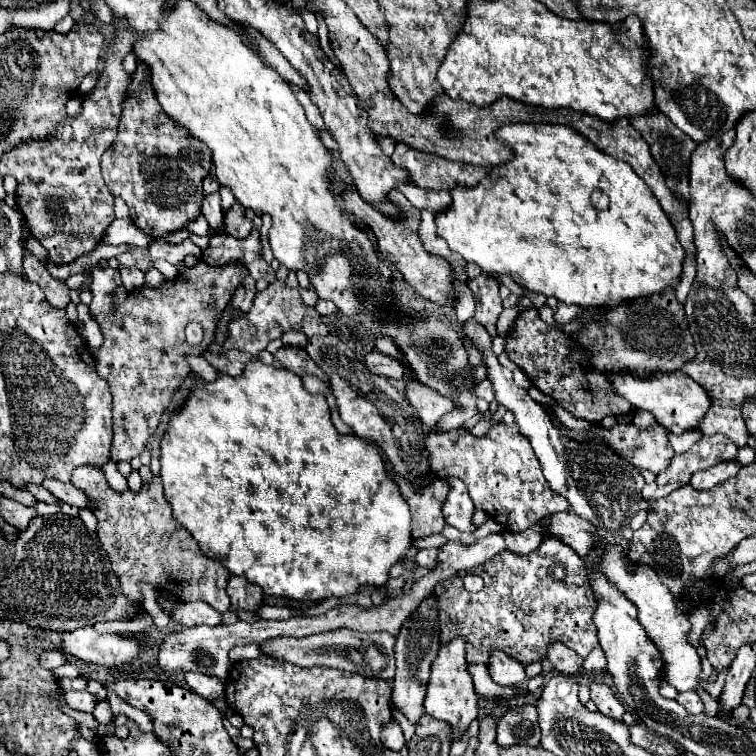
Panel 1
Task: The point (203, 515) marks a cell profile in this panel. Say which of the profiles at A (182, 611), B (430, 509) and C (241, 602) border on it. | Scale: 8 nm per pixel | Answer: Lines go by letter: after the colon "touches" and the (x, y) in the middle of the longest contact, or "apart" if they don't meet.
A: apart
B: touches (401, 496)
C: touches (250, 582)

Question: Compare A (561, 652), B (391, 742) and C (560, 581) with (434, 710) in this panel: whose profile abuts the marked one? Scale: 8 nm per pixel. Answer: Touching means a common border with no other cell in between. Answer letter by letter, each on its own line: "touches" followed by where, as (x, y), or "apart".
A: apart
B: apart
C: touches (464, 646)

